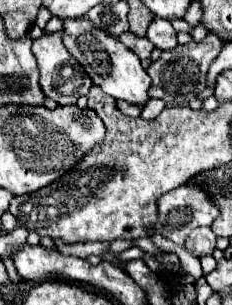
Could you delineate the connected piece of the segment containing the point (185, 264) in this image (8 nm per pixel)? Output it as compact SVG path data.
M151 235L153 243L161 249L167 249L168 252L177 254L180 259L181 268L197 281L203 276L203 270L199 258L190 253L182 244L169 243L169 239L157 239L157 235Z

